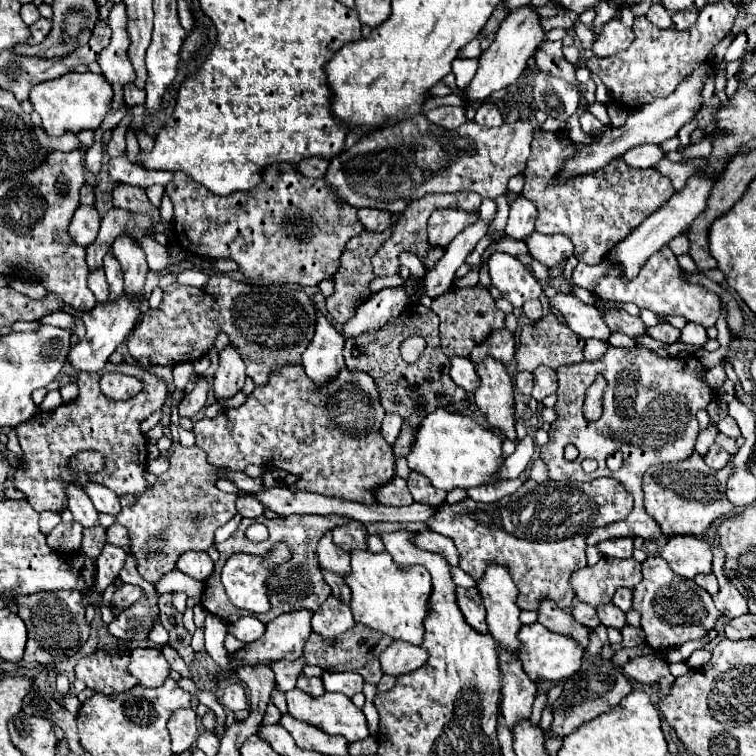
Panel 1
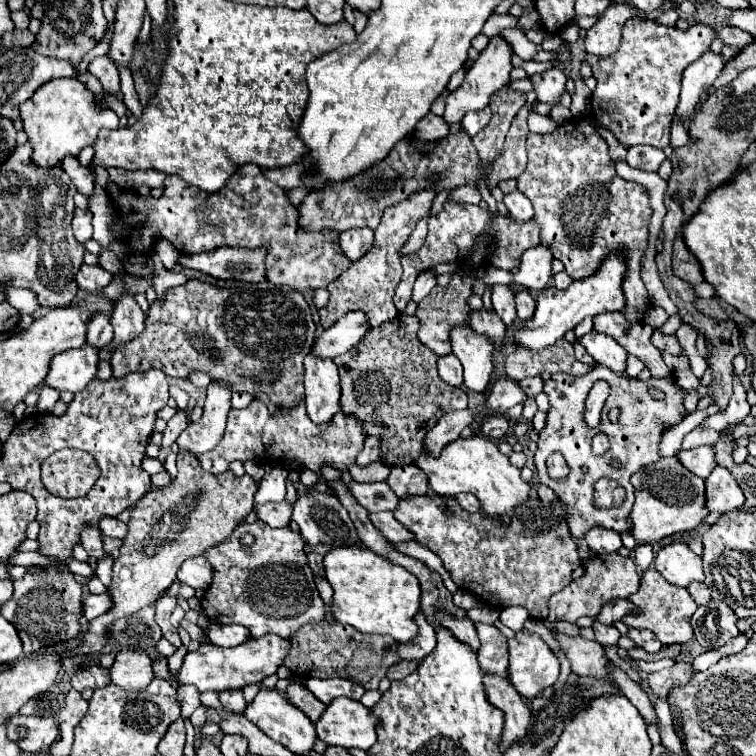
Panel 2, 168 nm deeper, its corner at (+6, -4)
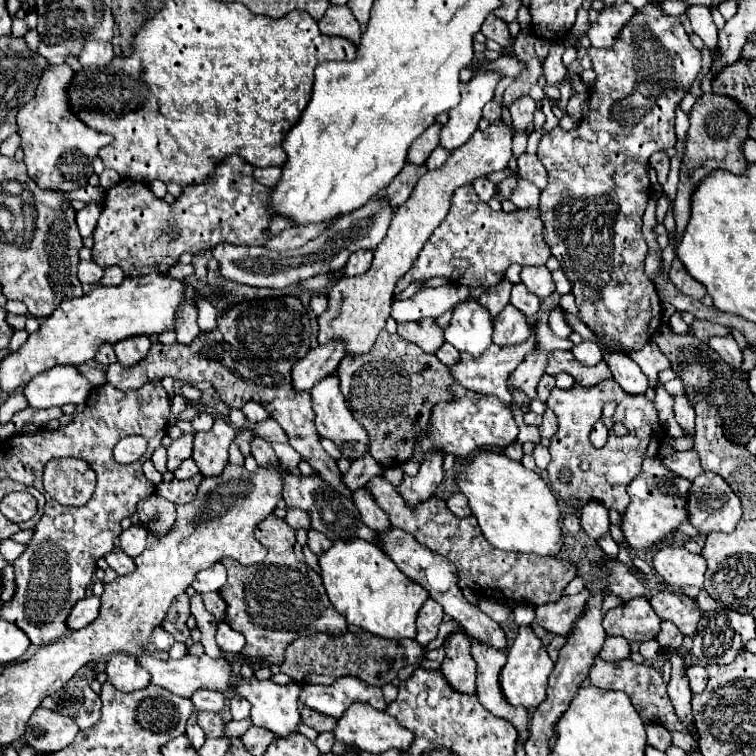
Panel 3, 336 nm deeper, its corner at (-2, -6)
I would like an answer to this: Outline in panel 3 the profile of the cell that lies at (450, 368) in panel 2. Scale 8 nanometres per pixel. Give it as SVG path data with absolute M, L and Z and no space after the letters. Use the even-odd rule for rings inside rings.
M447 341L443 343L443 347L439 347L439 351L435 351L435 357L443 363L443 365L453 365L459 361L459 351L455 347L451 347Z

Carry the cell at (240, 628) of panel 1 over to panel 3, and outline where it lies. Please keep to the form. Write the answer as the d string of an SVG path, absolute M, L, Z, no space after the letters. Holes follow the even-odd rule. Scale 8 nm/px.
M219 623L215 639L217 639L217 645L221 647L221 651L225 651L225 653L239 653L245 647L243 635L233 631L227 623Z

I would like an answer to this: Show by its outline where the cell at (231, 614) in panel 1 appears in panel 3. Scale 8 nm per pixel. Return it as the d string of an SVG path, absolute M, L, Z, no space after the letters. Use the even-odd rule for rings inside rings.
M269 515L257 525L255 537L267 547L267 557L253 567L243 567L235 559L221 559L227 567L227 583L221 589L221 597L227 603L225 621L243 637L247 645L243 655L249 657L253 671L261 667L273 667L283 663L283 651L303 635L311 633L343 633L347 631L347 619L331 607L319 573L315 573L303 557L301 545L295 539L295 529L277 515Z

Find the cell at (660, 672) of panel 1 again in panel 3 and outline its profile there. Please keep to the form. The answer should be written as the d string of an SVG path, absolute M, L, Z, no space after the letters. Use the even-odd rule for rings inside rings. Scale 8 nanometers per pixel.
M691 665L687 669L687 677L693 693L701 693L707 687L707 671L703 669L703 665Z

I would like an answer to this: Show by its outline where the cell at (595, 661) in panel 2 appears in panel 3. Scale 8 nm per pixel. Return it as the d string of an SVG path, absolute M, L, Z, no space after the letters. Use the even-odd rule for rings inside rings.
M595 659L591 673L589 673L589 679L591 679L591 685L595 685L599 689L617 689L617 691L627 693L633 707L637 709L639 717L643 719L643 723L659 723L669 731L689 733L687 727L683 725L683 721L675 715L671 701L669 701L669 695L667 695L667 689L665 689L665 681L655 667L649 667L645 663L637 665L631 659L625 659L619 663L607 663L603 659Z

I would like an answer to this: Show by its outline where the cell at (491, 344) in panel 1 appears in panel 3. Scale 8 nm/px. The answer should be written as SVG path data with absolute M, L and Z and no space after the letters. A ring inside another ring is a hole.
M501 279L495 287L489 287L489 289L479 297L479 303L481 303L485 309L489 309L491 317L499 315L499 313L505 309L505 305L509 303L511 287L513 287L513 283L511 283L509 279Z

